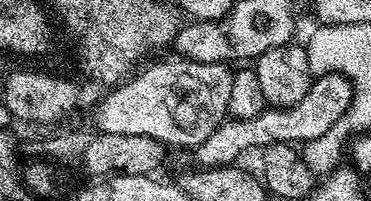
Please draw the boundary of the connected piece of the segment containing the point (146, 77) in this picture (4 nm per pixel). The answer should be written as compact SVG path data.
M170 58L152 67L144 66L134 77L108 90L104 94L107 96L95 107L94 130L104 135L121 133L153 137L170 148L194 149L203 144L228 118L229 88L233 85L232 68L226 63Z

